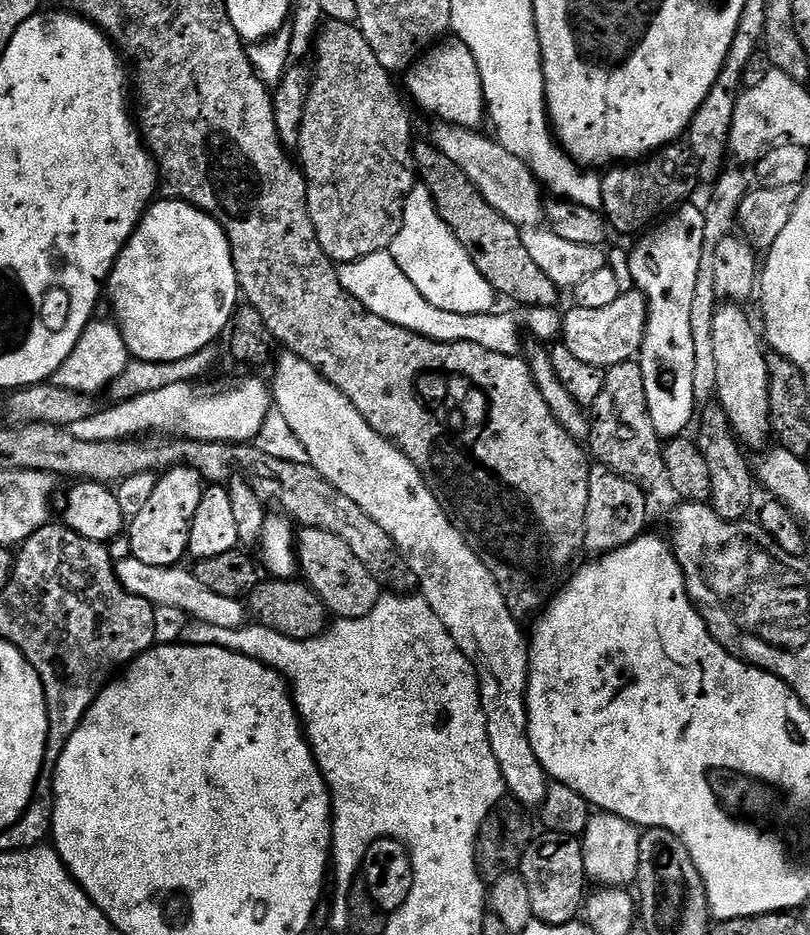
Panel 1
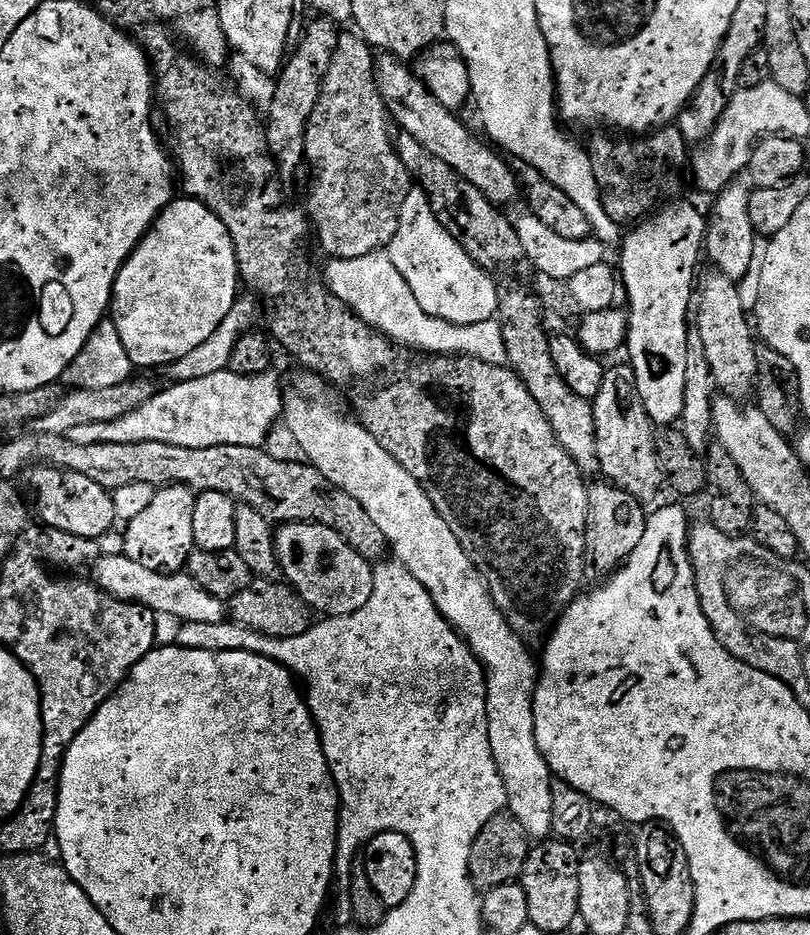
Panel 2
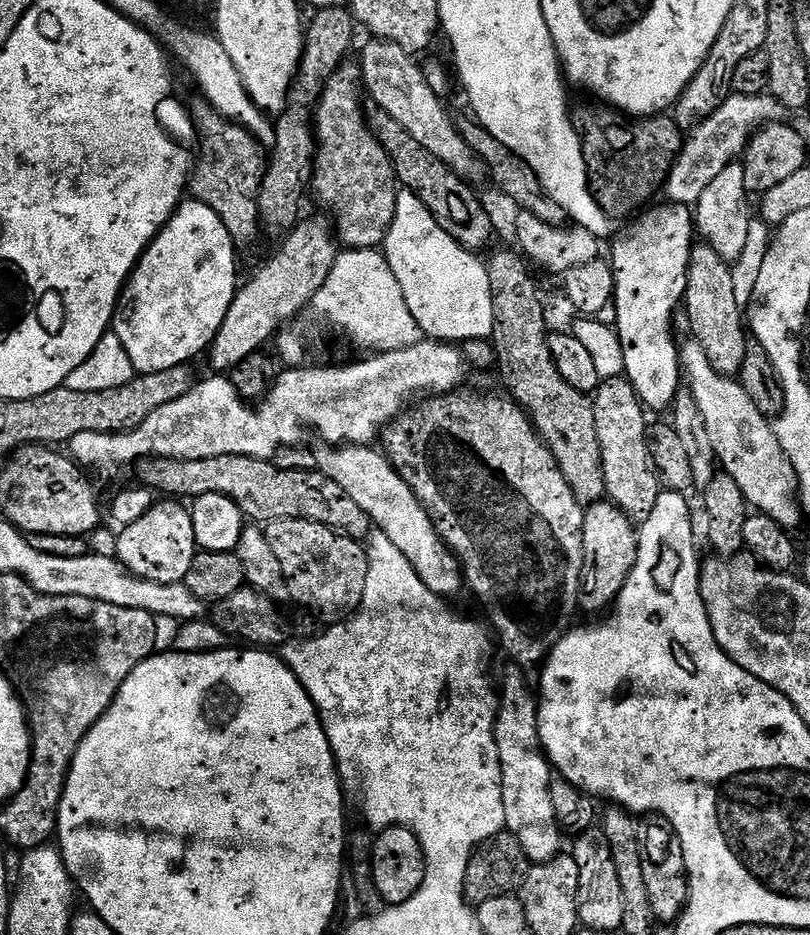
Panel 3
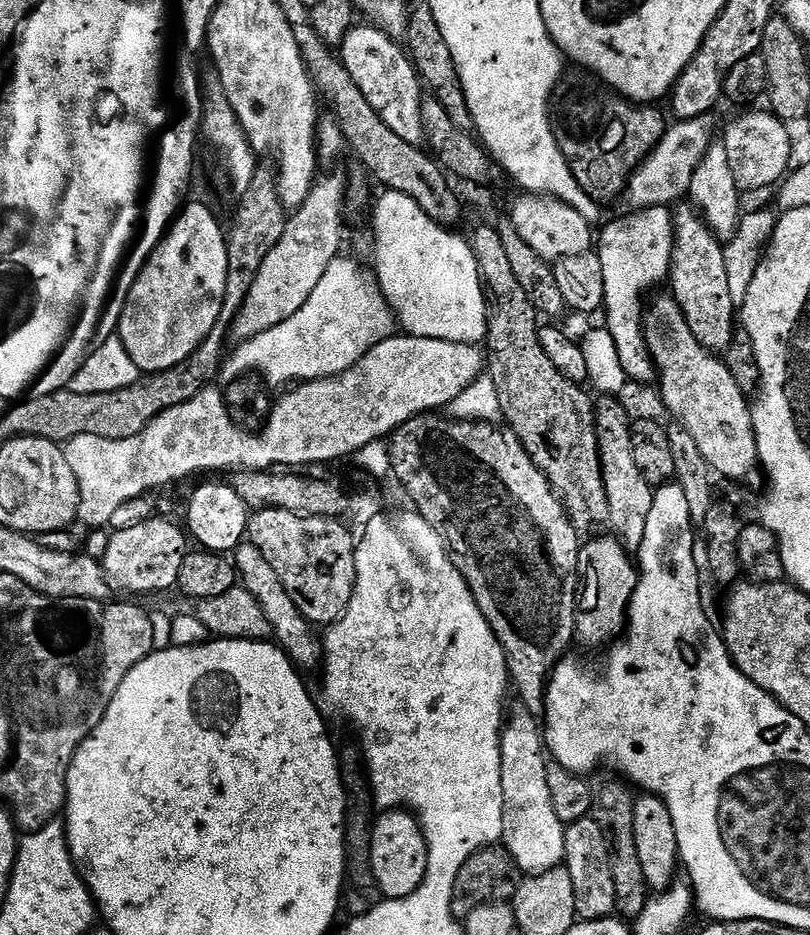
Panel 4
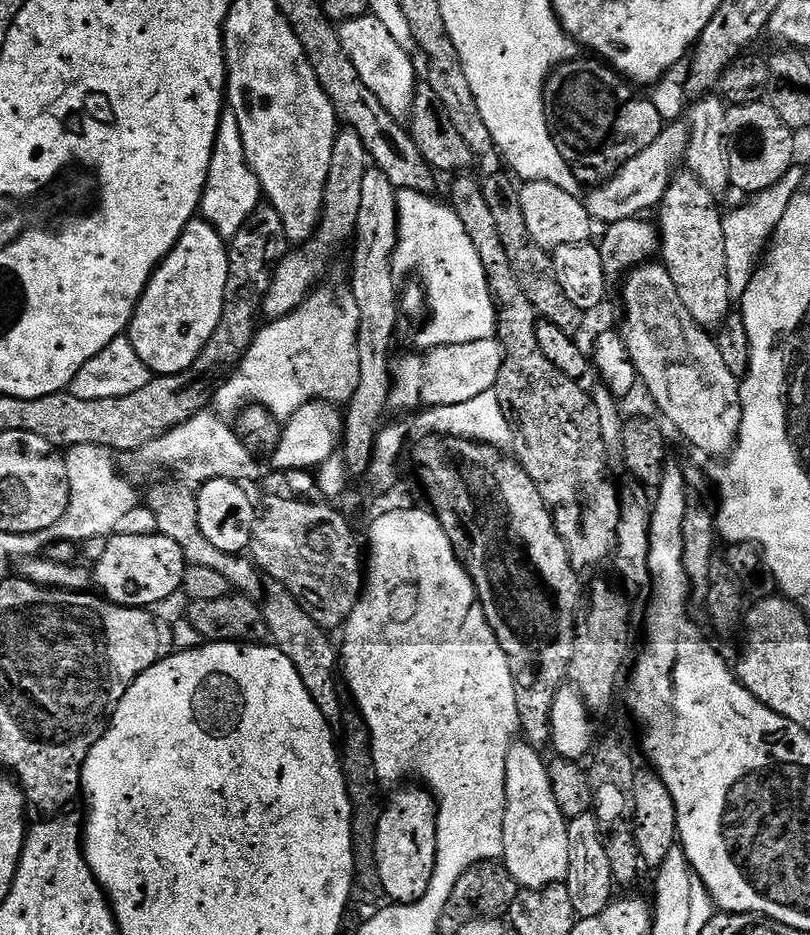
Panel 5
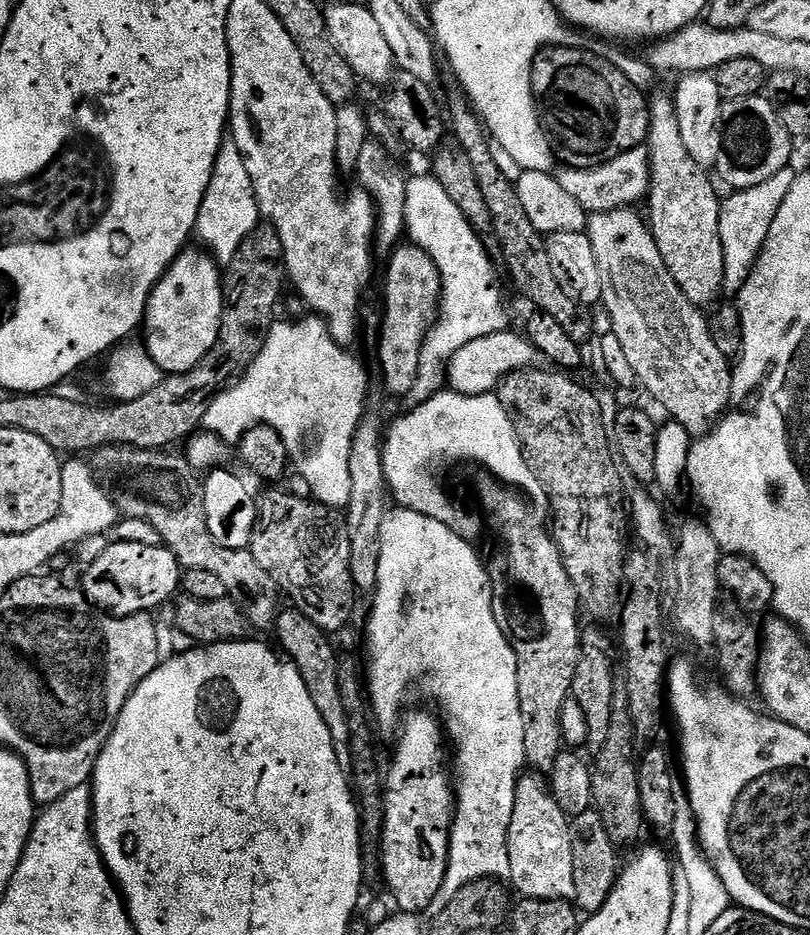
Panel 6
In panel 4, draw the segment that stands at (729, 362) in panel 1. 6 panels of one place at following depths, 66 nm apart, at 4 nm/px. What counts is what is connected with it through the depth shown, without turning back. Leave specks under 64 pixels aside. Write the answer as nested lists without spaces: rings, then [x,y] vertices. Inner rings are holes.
[[[695,207],[679,208],[674,212],[676,245],[672,255],[670,292],[680,303],[694,336],[710,351],[724,354],[738,327],[738,306],[734,298],[730,298],[730,281],[726,278],[725,245]]]

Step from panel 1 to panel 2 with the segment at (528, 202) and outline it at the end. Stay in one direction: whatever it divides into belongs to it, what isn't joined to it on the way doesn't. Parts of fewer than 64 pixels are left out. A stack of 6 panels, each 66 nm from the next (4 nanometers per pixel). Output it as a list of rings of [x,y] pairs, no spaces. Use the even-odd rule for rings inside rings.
[[[381,55],[376,61],[376,85],[388,107],[388,115],[397,125],[404,127],[403,131],[413,136],[430,154],[442,158],[450,170],[454,170],[470,186],[474,186],[492,204],[505,206],[518,196],[517,173],[508,166],[503,155],[491,143],[479,140],[451,108],[442,106],[430,90],[416,76],[415,71],[405,61],[395,56]]]

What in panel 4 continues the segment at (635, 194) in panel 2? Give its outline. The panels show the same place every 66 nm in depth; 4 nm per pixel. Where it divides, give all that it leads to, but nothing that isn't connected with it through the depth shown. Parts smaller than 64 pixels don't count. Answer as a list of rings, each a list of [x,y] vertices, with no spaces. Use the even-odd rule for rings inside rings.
[[[572,71],[558,85],[558,99],[554,104],[556,141],[572,167],[578,186],[590,199],[594,202],[616,200],[619,196],[621,199],[633,172],[647,160],[668,131],[669,121],[664,121],[659,107],[627,100],[593,72]]]

